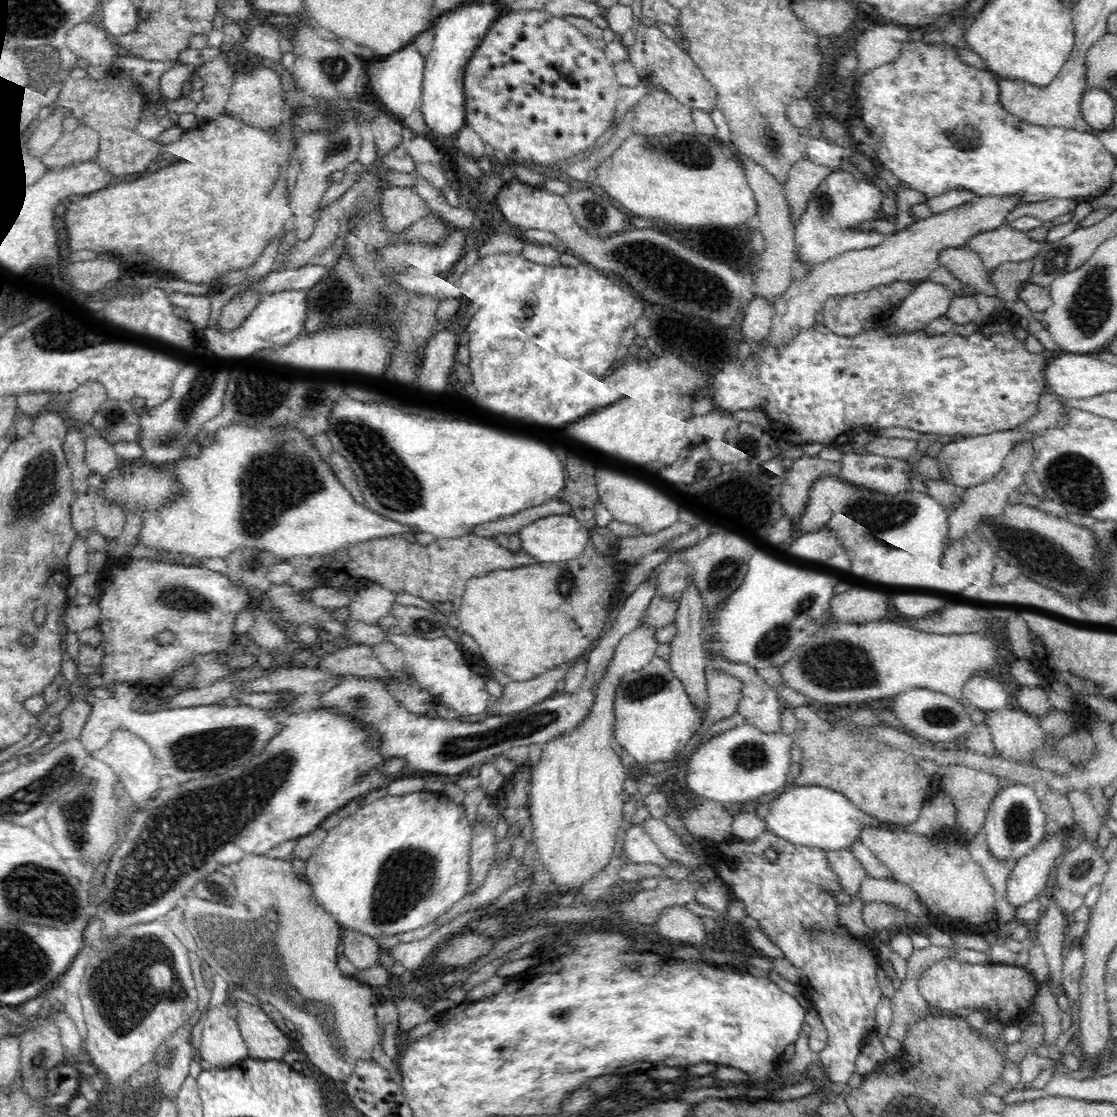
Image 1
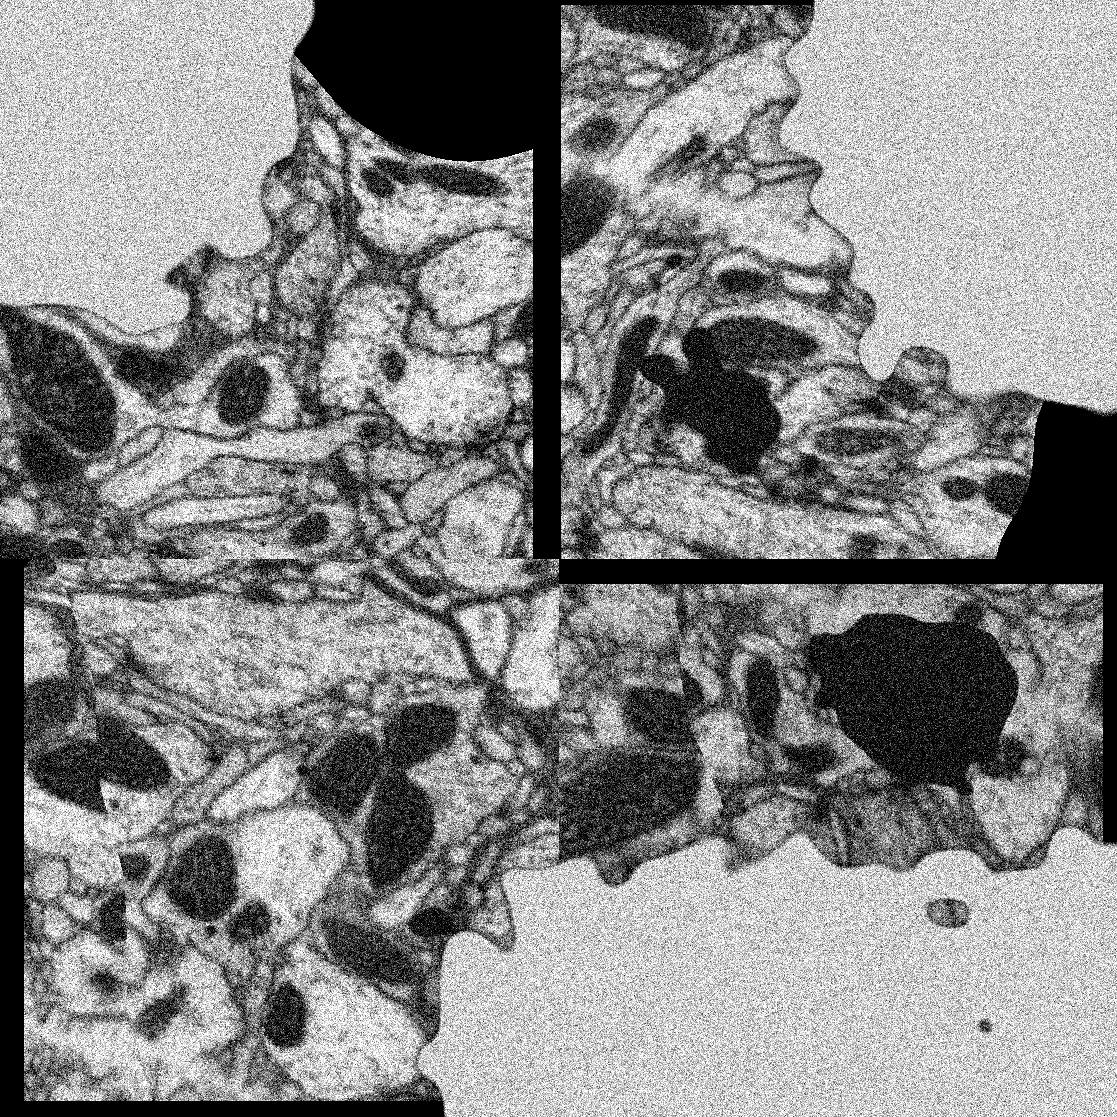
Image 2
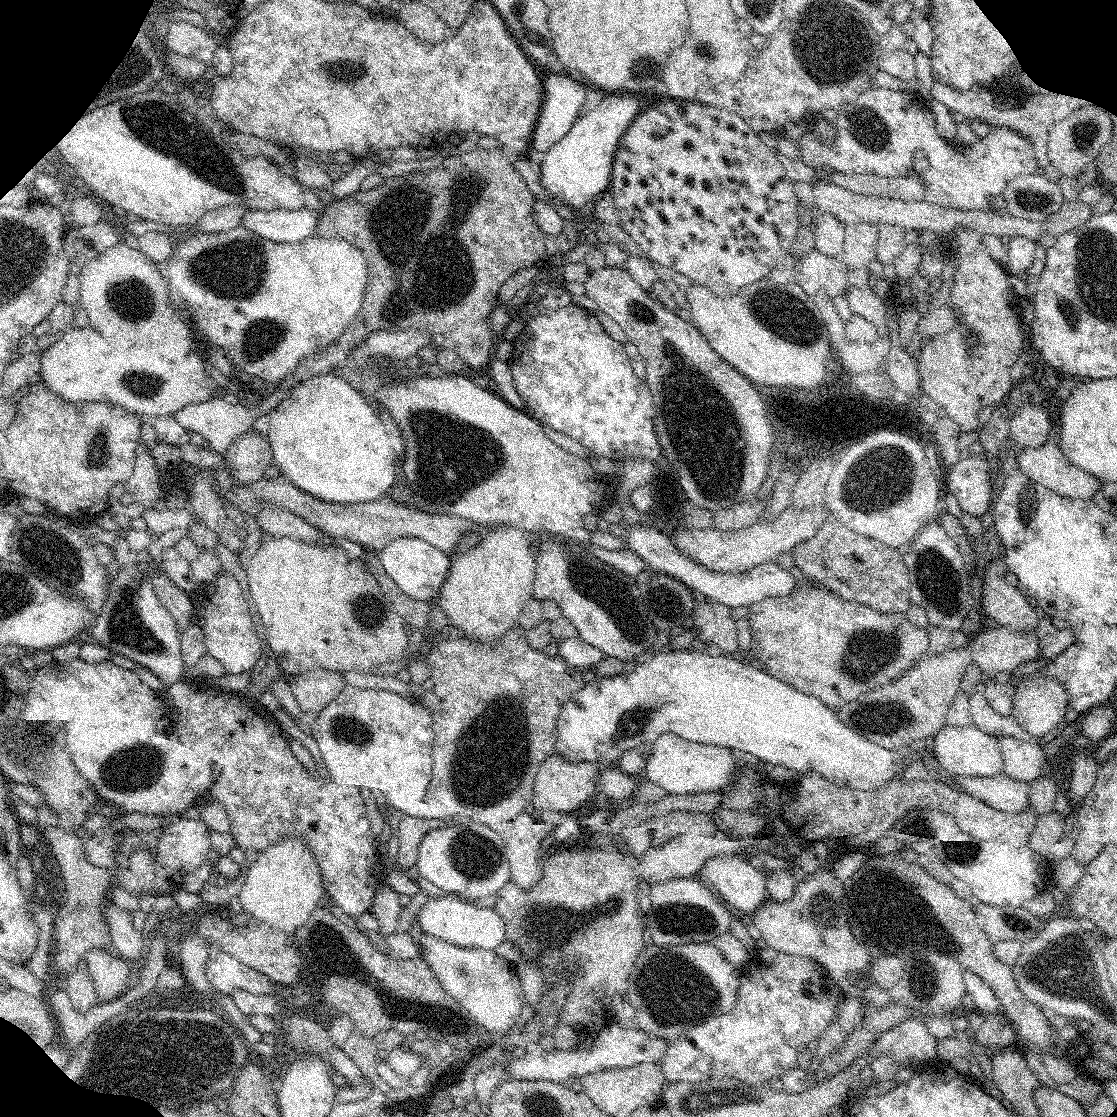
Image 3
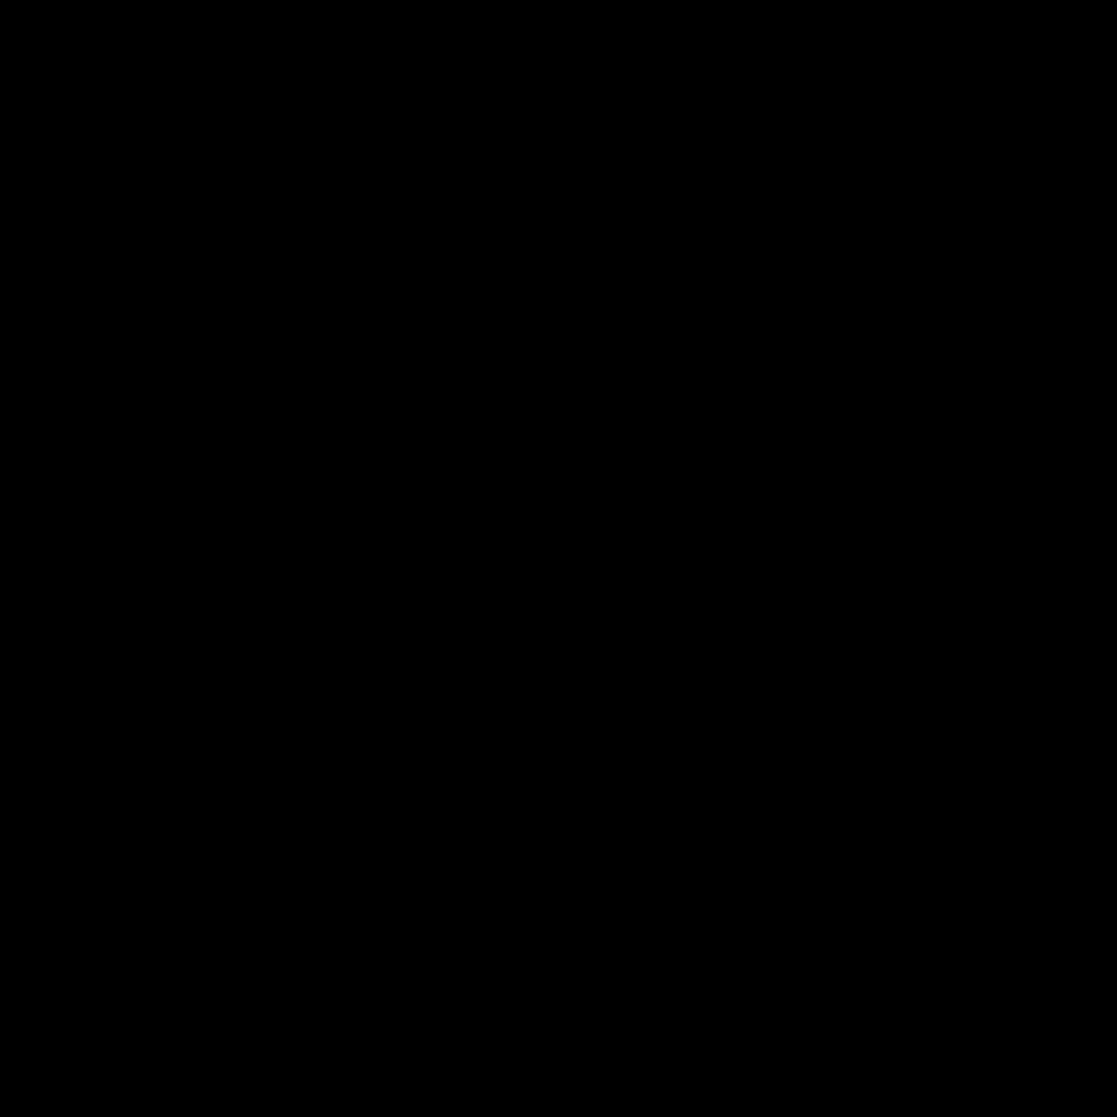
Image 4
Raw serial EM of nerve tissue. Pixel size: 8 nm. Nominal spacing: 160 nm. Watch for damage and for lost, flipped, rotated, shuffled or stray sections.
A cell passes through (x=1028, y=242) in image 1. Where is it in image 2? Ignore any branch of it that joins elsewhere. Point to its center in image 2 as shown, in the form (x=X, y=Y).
(x=392, y=461)

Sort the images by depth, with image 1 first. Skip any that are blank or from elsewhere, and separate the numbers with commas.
1, 2, 3

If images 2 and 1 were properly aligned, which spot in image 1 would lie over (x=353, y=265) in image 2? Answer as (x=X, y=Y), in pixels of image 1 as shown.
(x=883, y=71)

